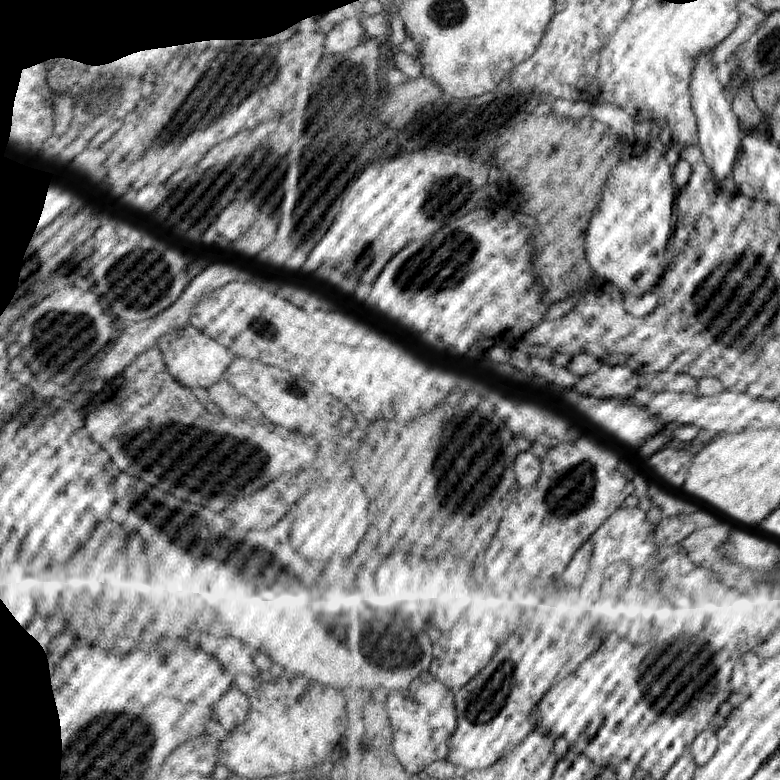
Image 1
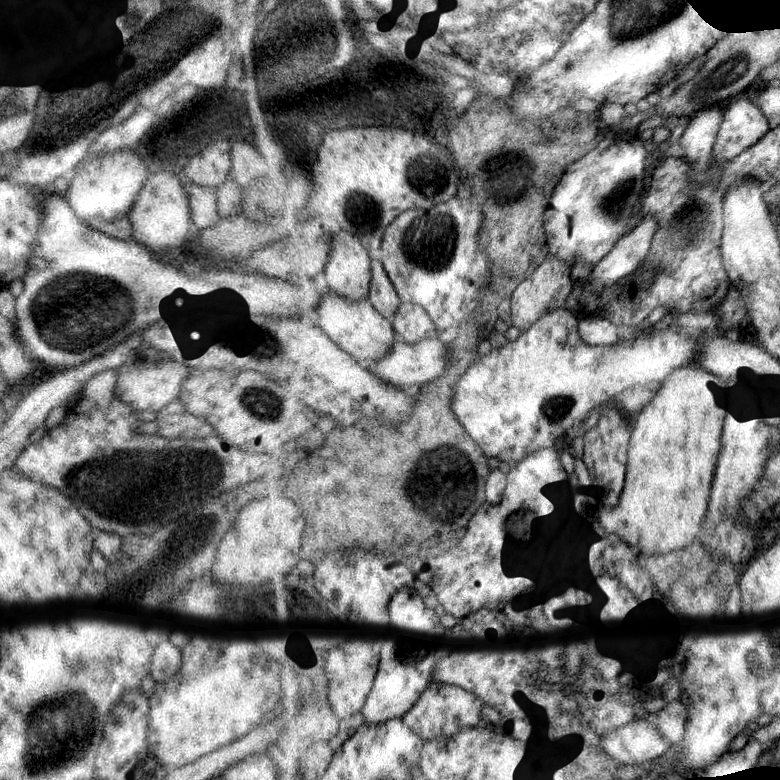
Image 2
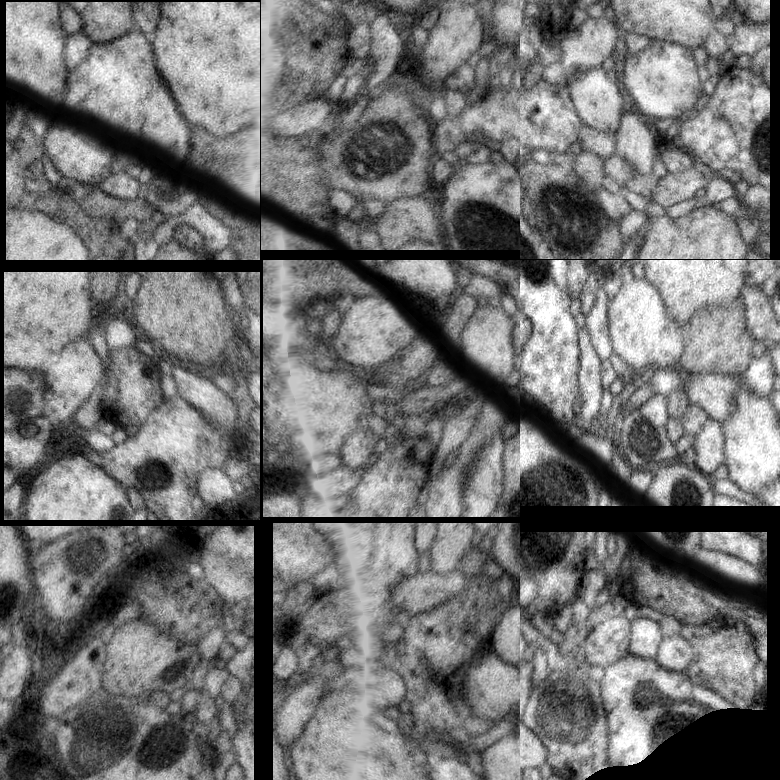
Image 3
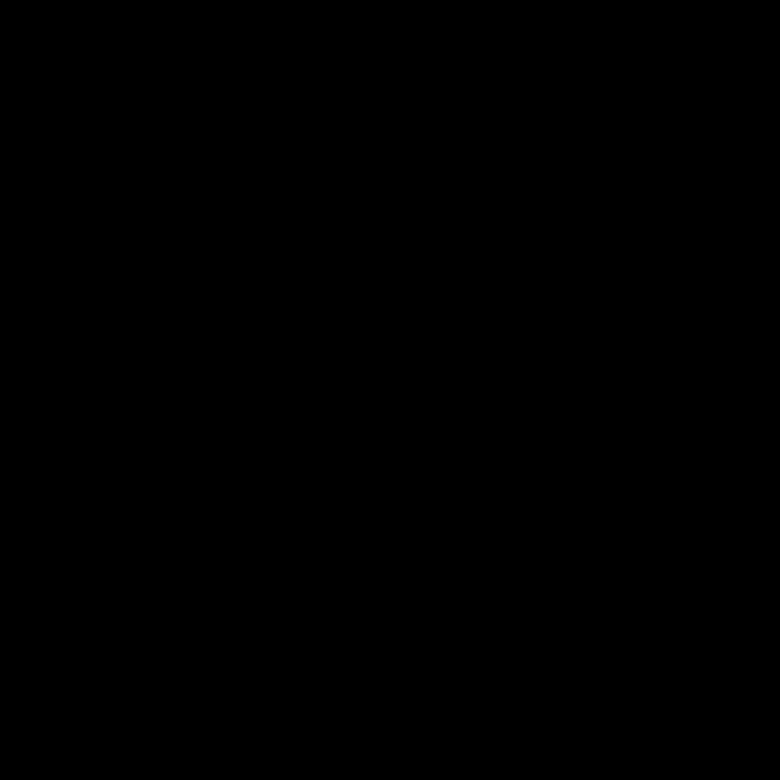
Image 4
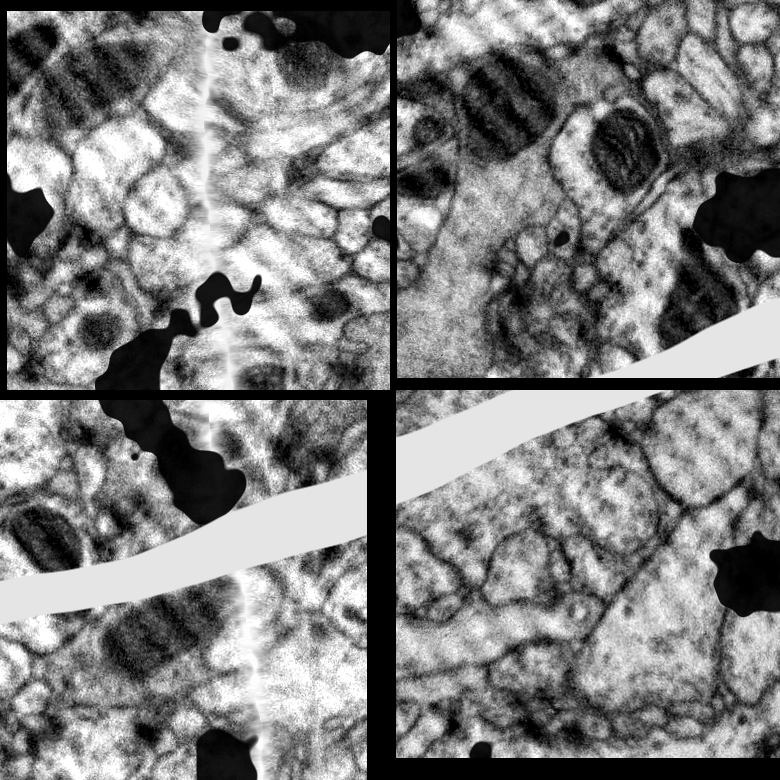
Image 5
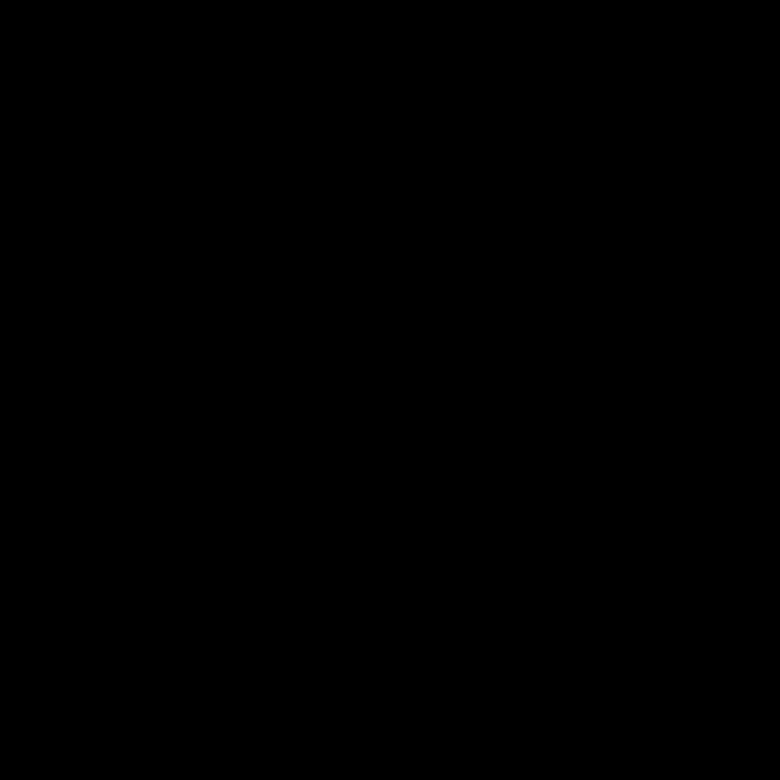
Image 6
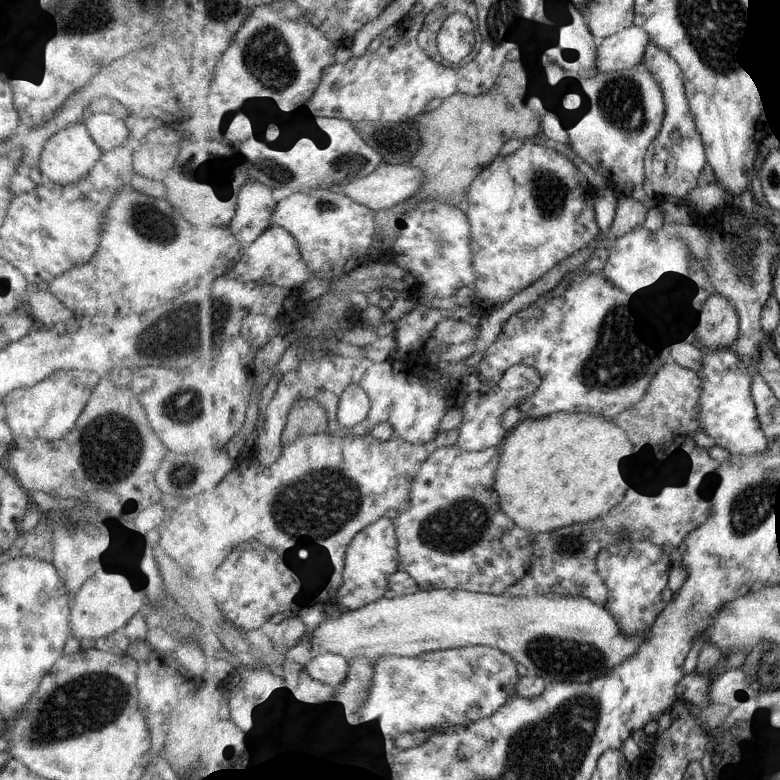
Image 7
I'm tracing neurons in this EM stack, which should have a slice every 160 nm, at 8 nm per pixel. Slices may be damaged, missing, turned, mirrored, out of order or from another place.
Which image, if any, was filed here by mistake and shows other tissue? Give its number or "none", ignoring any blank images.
3

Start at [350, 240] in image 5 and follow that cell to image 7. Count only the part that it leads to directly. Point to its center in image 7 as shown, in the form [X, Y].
[256, 205]

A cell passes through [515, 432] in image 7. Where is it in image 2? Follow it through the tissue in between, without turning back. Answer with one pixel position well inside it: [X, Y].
[671, 456]

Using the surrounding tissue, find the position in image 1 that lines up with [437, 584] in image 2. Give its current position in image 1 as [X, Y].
[477, 577]

